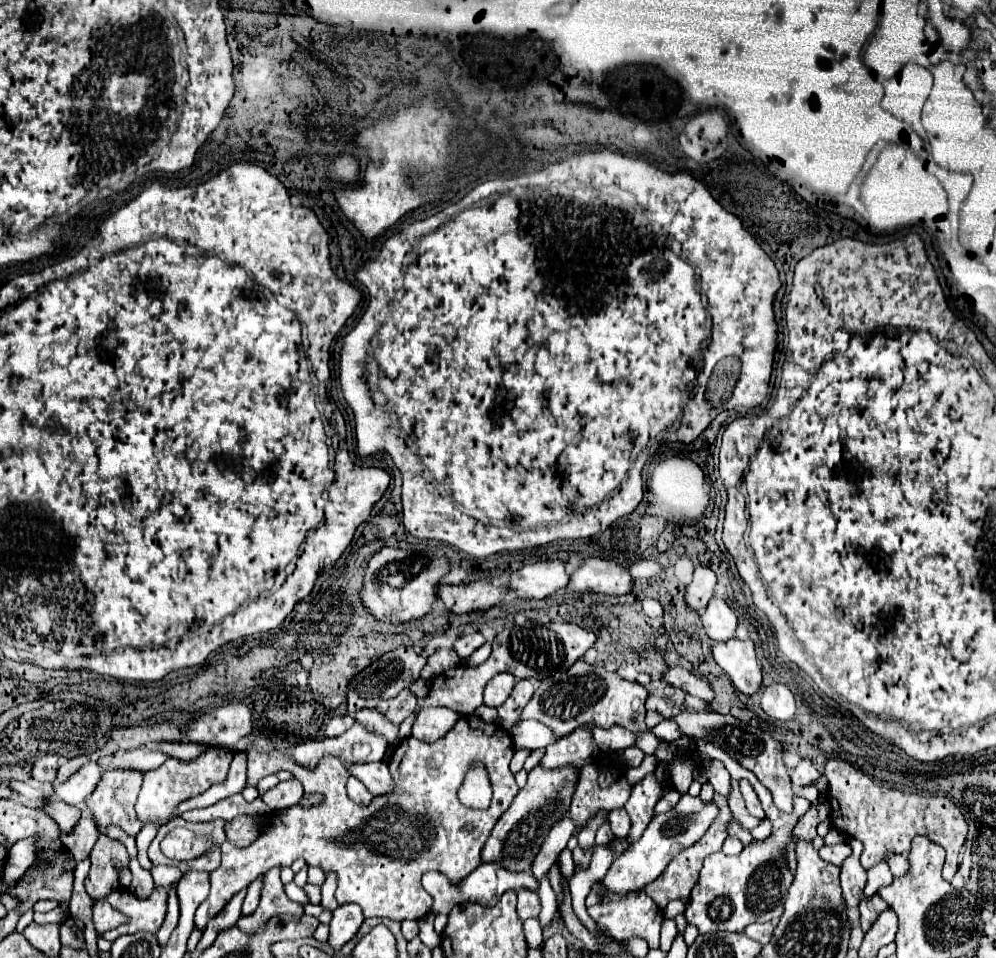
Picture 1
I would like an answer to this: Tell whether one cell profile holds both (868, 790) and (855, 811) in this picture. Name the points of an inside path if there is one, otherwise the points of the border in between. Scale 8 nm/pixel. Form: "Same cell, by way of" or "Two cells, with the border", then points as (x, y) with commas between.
Same cell, by way of (854, 805)

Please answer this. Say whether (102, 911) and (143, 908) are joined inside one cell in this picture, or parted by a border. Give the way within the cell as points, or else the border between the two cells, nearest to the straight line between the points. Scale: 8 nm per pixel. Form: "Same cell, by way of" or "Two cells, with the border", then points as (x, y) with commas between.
Two cells, with the border (103, 937), (105, 932), (116, 929), (127, 921), (127, 917), (117, 911), (107, 900)

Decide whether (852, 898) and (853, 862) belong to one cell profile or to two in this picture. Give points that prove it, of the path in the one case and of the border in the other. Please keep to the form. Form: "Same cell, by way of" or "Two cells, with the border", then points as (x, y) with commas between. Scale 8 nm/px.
Same cell, by way of (846, 890), (851, 884)

